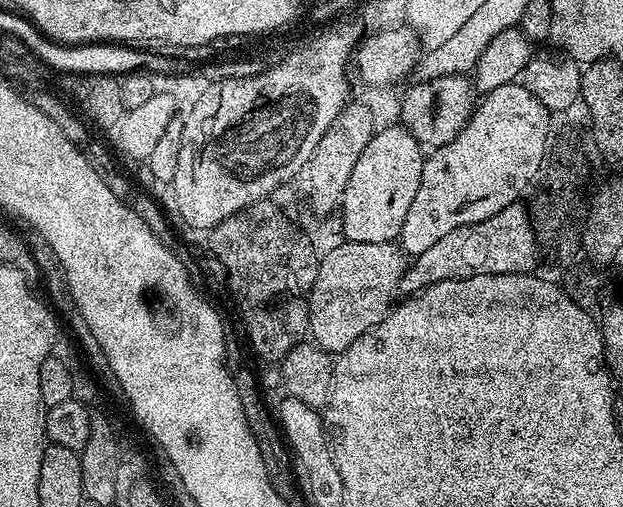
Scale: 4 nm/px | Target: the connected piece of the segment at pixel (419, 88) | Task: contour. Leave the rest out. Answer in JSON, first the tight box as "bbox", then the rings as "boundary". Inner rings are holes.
{"bbox":[400,75,475,149],"boundary":[[[453,75],[417,81],[402,97],[400,126],[406,127],[420,141],[422,148],[436,149],[455,141],[473,116],[475,87],[467,80],[465,75]]]}

